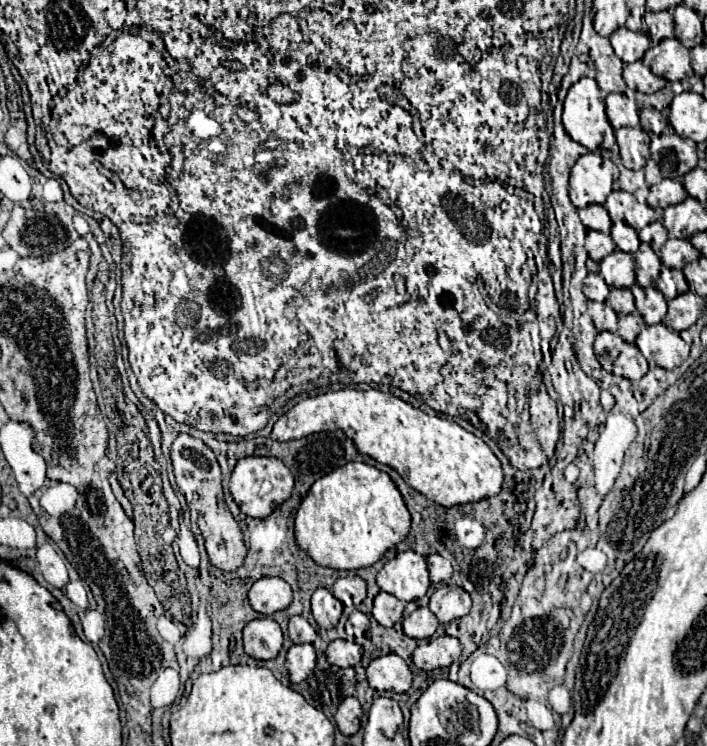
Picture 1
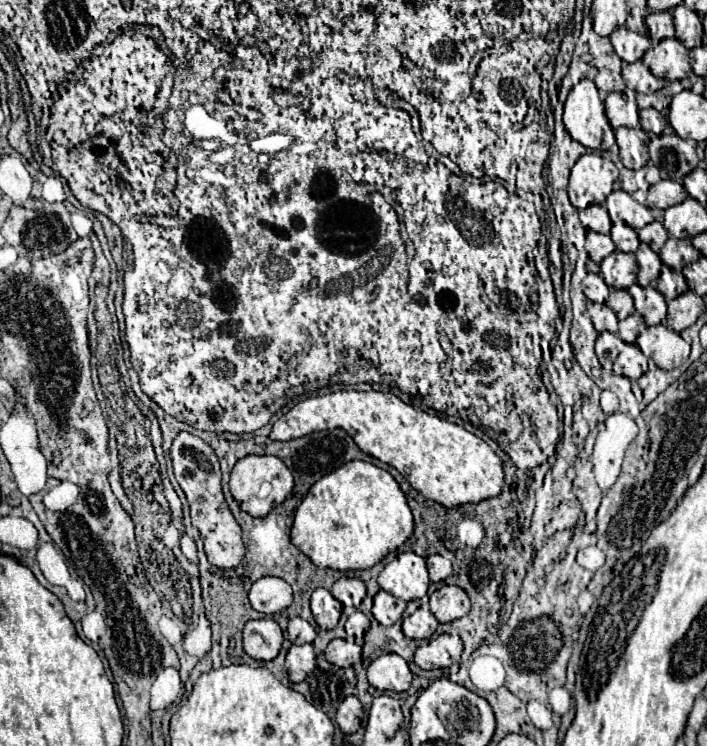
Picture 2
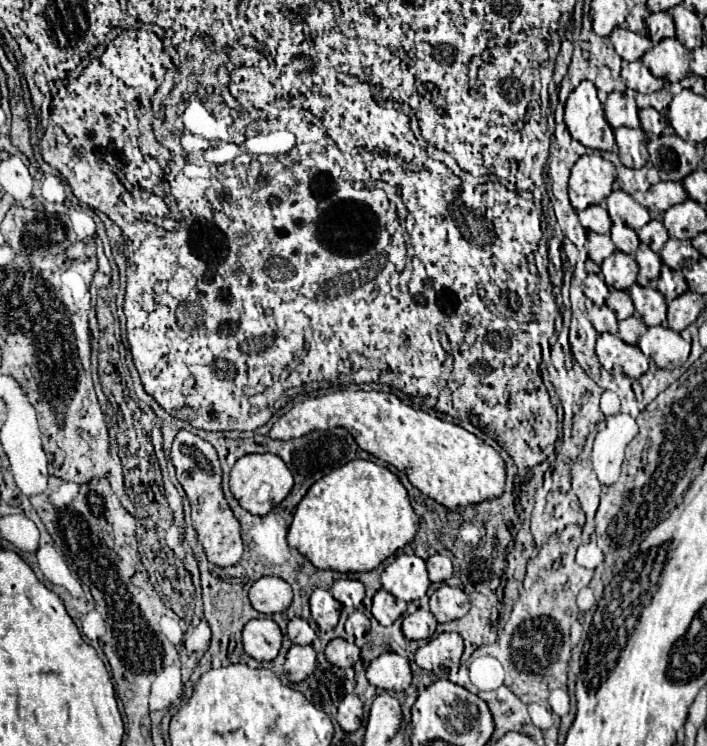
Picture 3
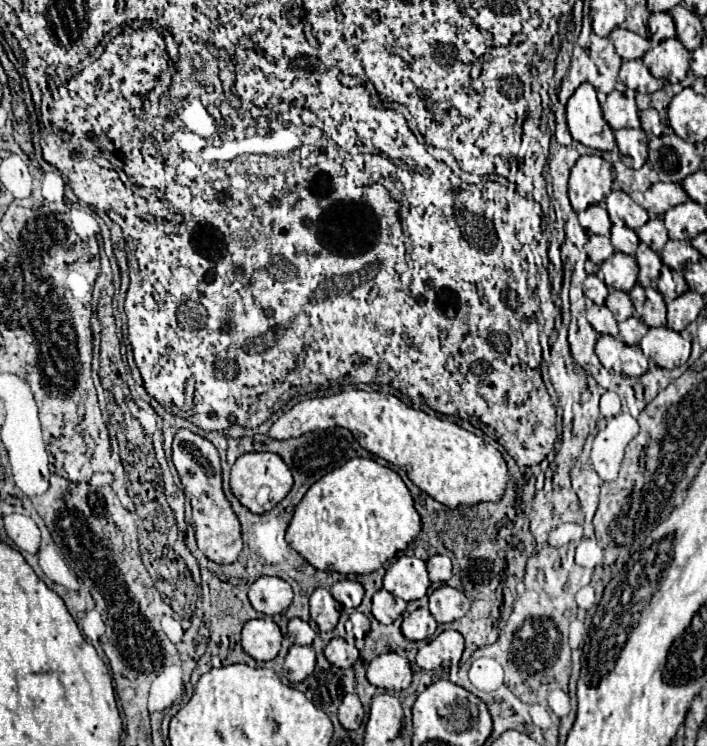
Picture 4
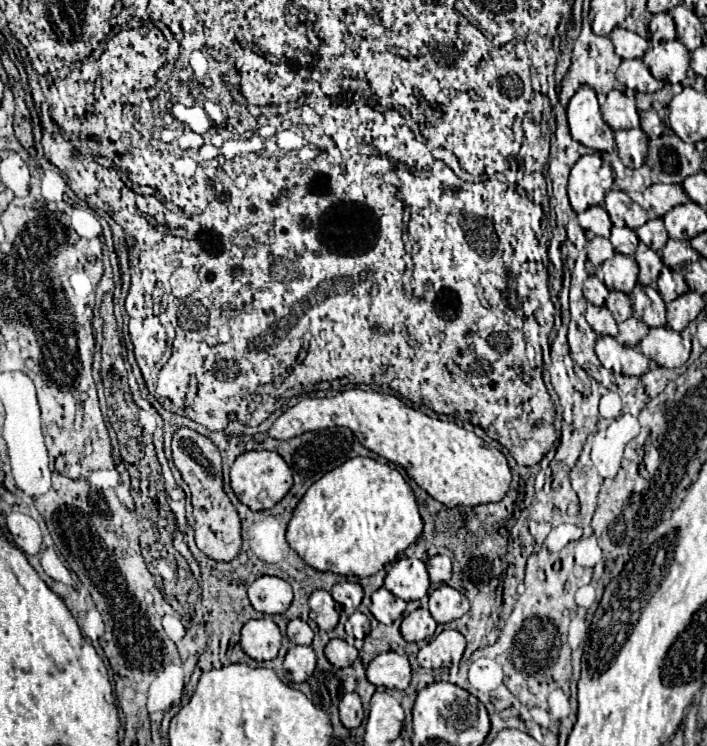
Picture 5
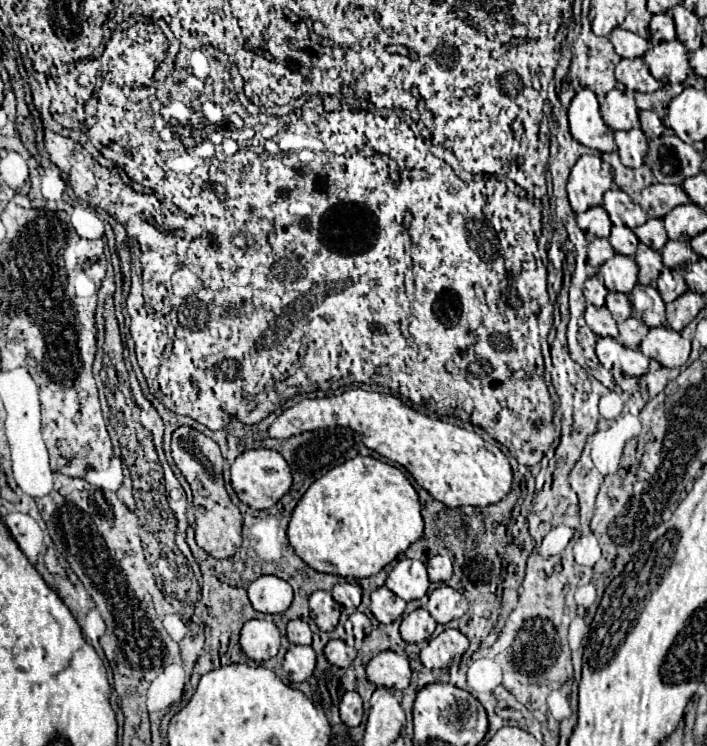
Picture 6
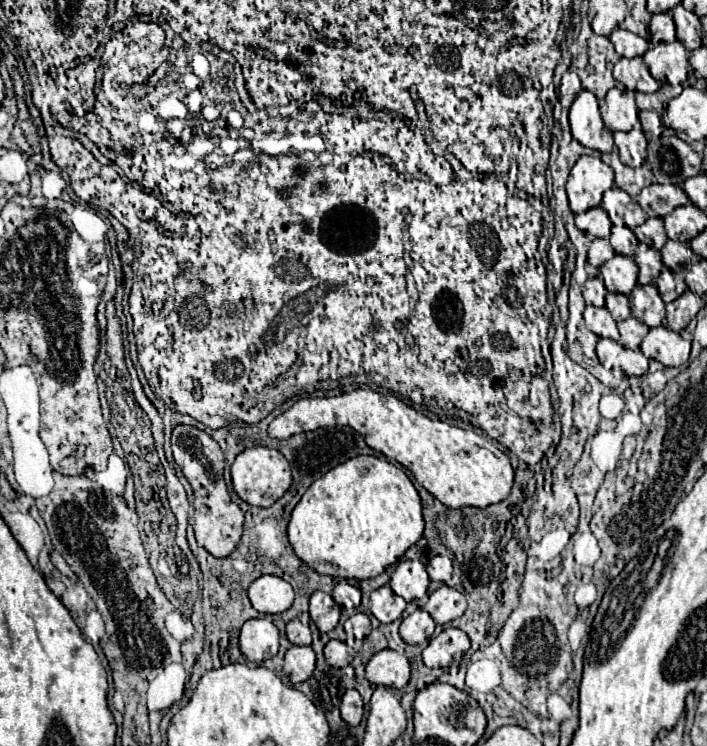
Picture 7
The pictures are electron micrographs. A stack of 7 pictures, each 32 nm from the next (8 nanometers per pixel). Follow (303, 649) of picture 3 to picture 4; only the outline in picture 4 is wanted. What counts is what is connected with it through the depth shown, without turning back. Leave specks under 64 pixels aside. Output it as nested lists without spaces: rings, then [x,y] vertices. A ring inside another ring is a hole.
[[[292,646],[286,654],[284,660],[284,672],[286,678],[296,684],[302,682],[306,676],[310,676],[314,672],[316,666],[316,654],[312,650],[312,646]]]

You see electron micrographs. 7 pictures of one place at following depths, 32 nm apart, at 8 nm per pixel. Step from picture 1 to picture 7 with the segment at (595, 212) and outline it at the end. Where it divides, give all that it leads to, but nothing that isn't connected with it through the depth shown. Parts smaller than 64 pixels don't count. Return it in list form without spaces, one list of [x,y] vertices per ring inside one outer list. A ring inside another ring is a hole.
[[[590,208],[584,214],[575,216],[575,224],[578,230],[594,236],[594,238],[608,238],[610,236],[610,218],[602,208]]]

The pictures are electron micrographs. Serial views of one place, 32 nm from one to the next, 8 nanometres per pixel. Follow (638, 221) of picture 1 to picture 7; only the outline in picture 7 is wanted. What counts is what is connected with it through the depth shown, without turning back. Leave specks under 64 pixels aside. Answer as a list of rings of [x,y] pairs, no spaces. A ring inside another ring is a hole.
[[[610,188],[604,192],[602,208],[606,210],[612,222],[611,234],[614,226],[626,226],[634,230],[648,218],[646,212],[620,188]]]

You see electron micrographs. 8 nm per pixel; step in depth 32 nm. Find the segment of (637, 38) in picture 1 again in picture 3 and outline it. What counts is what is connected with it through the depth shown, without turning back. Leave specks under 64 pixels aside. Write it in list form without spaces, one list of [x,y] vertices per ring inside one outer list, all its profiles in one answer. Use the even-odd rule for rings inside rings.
[[[614,28],[608,38],[614,44],[618,56],[626,62],[640,60],[644,56],[644,52],[653,46],[649,37],[640,36],[636,32],[626,30],[626,28]]]

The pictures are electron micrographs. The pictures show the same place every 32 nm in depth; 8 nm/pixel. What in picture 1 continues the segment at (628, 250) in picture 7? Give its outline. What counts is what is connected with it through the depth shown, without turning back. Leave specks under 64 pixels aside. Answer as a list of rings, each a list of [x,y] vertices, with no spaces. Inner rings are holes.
[[[614,222],[612,224],[612,240],[618,246],[618,250],[622,250],[622,252],[632,252],[634,254],[640,246],[636,230],[628,228],[628,224],[624,224],[624,222]]]

